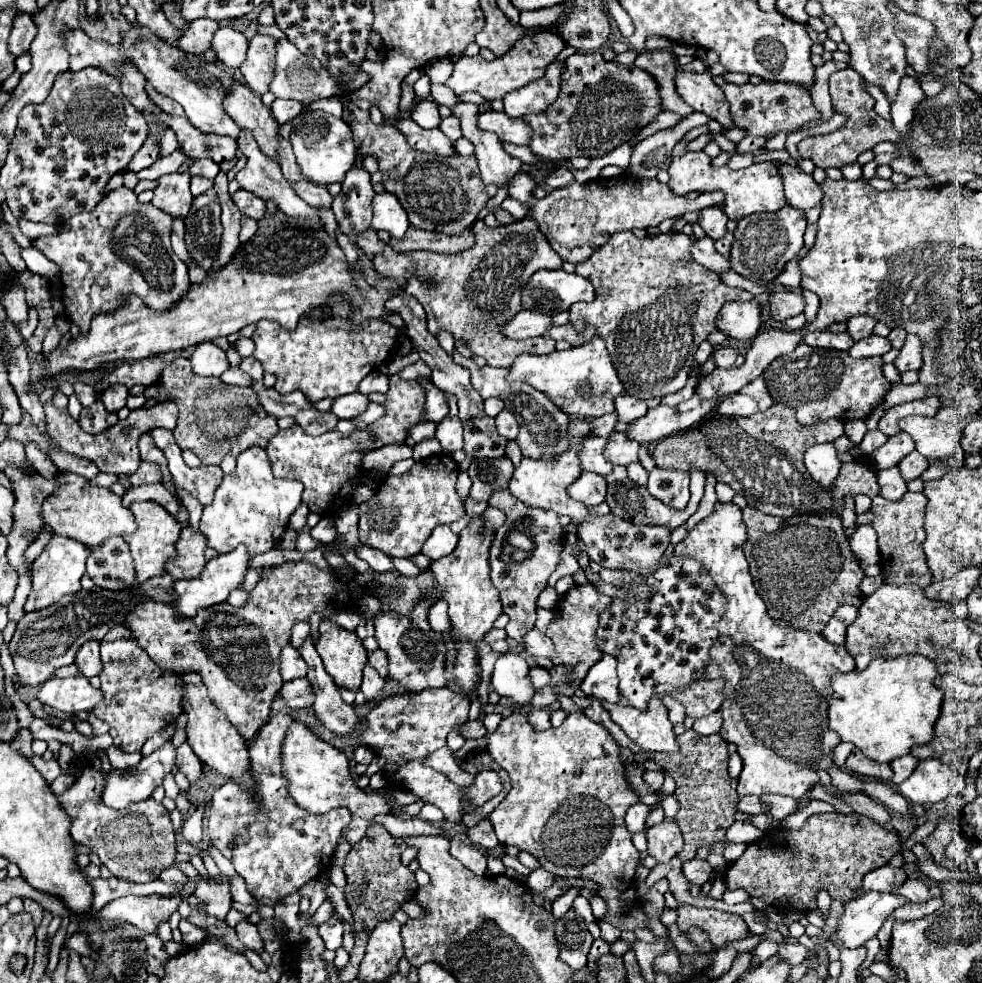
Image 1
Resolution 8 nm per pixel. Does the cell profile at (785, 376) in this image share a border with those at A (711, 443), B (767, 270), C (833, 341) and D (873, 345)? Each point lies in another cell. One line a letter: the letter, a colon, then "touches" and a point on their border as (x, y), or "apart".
A: touches (801, 423)
B: apart
C: touches (824, 347)
D: touches (863, 357)

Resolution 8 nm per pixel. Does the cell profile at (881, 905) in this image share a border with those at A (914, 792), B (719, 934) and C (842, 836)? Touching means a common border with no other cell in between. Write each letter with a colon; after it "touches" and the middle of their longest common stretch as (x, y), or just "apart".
A: apart
B: apart
C: touches (853, 898)

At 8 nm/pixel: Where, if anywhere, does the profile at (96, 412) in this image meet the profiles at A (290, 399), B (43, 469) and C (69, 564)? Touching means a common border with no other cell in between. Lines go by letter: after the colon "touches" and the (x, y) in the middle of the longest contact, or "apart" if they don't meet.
A: apart
B: apart
C: apart

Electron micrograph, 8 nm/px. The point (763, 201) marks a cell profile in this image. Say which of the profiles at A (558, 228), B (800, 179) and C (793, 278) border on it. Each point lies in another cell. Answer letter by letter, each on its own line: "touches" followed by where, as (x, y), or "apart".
A: touches (716, 190)
B: touches (783, 185)
C: apart

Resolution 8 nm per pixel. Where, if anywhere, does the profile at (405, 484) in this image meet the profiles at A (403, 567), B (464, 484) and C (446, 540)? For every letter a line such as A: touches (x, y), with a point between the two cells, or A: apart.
A: touches (400, 557)
B: touches (456, 489)
C: touches (431, 532)

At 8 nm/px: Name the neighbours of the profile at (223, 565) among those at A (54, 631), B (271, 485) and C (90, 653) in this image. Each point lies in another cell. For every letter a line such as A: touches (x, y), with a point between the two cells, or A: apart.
A: touches (173, 592)
B: touches (235, 548)
C: apart

